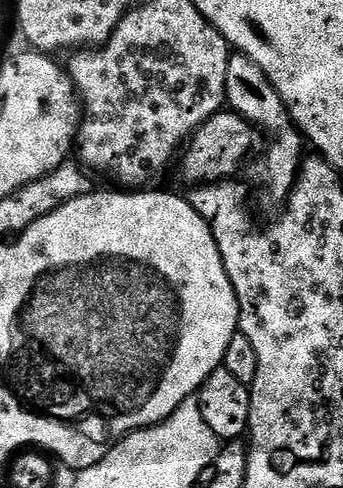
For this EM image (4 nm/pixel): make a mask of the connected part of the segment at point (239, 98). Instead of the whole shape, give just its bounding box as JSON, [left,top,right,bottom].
[225,53,303,212]

